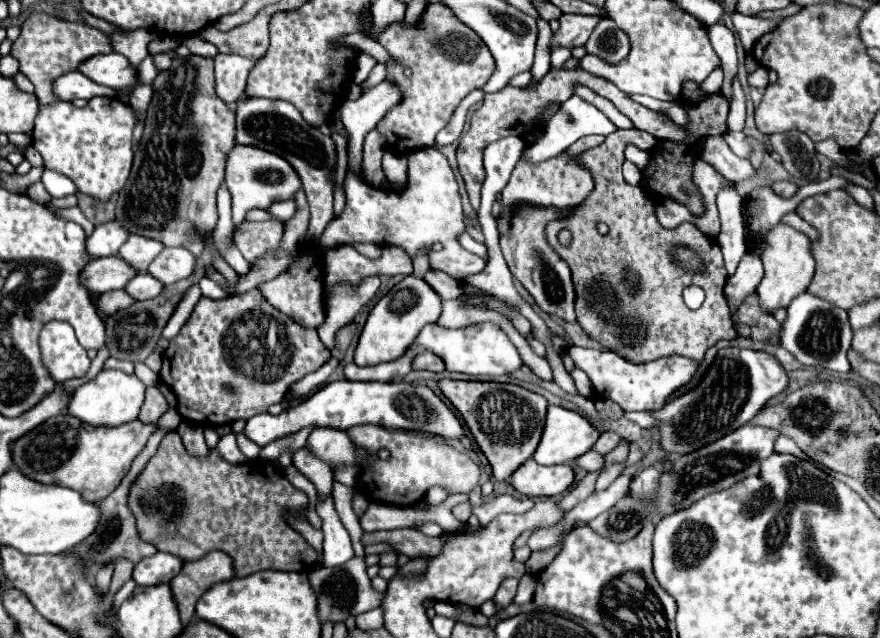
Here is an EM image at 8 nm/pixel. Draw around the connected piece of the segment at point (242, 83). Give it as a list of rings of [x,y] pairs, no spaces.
[[[218,54],[216,60],[216,94],[222,102],[234,104],[244,88],[246,88],[246,78],[248,72],[256,66],[258,60],[264,56],[238,56],[238,54]]]

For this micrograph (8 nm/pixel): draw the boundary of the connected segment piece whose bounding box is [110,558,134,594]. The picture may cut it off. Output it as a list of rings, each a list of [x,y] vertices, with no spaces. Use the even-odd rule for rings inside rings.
[[[118,558],[116,568],[114,568],[114,576],[112,576],[112,584],[110,584],[110,594],[116,594],[122,588],[122,584],[132,578],[133,568],[130,560]]]

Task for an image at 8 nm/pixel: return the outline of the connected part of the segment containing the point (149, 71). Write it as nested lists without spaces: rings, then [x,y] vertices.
[[[146,56],[138,68],[140,68],[140,82],[144,82],[144,84],[150,84],[150,82],[156,78],[156,72],[158,72],[158,68],[154,66],[154,60],[152,60],[152,56]]]

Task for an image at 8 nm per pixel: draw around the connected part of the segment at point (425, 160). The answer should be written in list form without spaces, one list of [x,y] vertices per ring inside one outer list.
[[[420,148],[410,152],[408,164],[408,186],[402,192],[382,190],[366,184],[354,172],[346,172],[344,192],[346,192],[346,208],[340,218],[334,218],[324,230],[320,242],[328,248],[336,248],[342,244],[354,242],[374,242],[378,246],[384,244],[400,244],[410,256],[418,252],[418,248],[428,248],[434,242],[442,242],[444,250],[430,252],[430,266],[440,268],[450,274],[454,280],[464,280],[468,274],[478,274],[486,266],[482,256],[476,256],[464,250],[456,242],[456,234],[464,230],[464,214],[462,199],[459,193],[456,176],[446,160],[446,156],[438,148]]]

